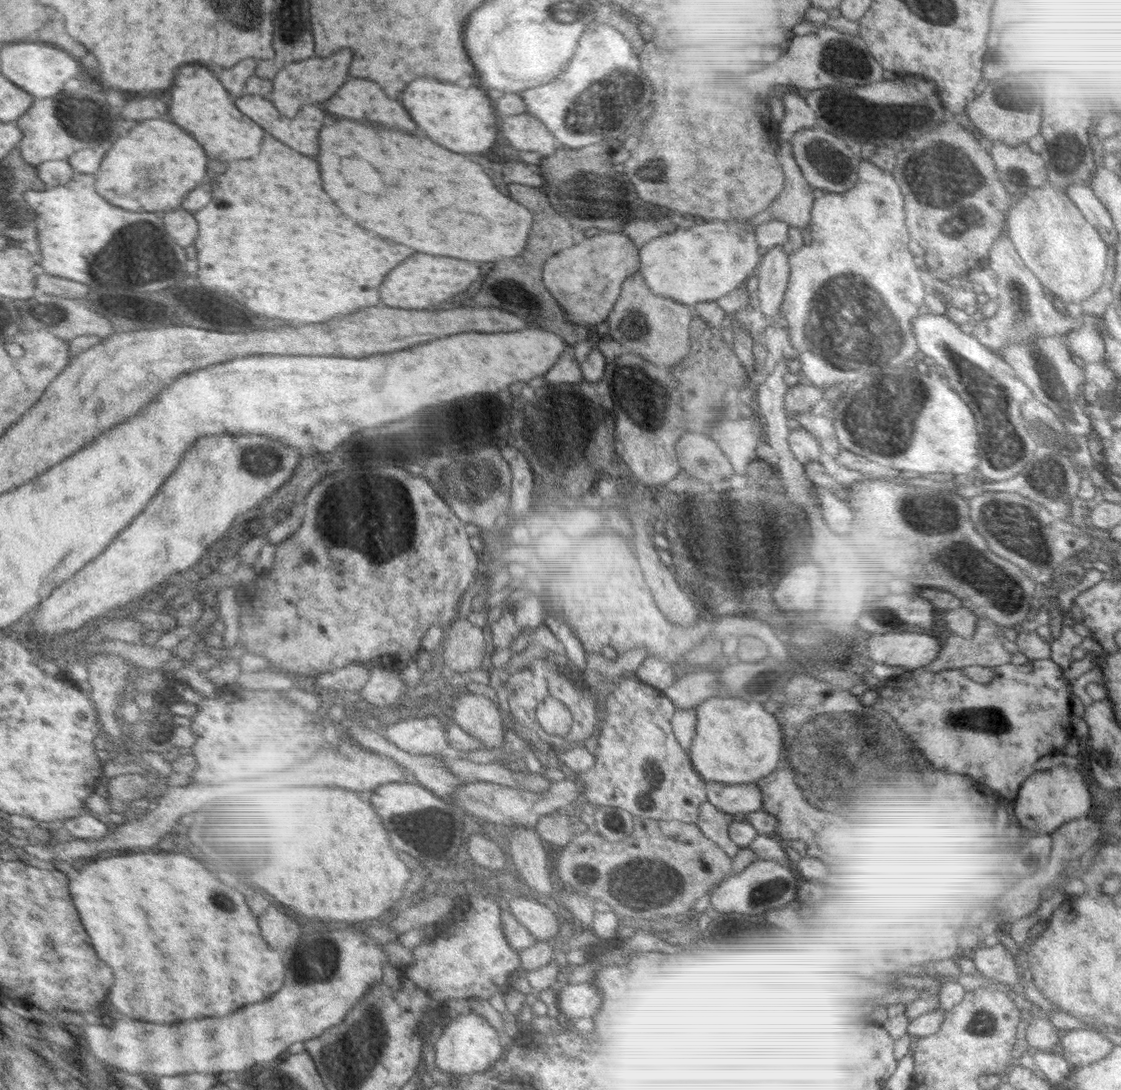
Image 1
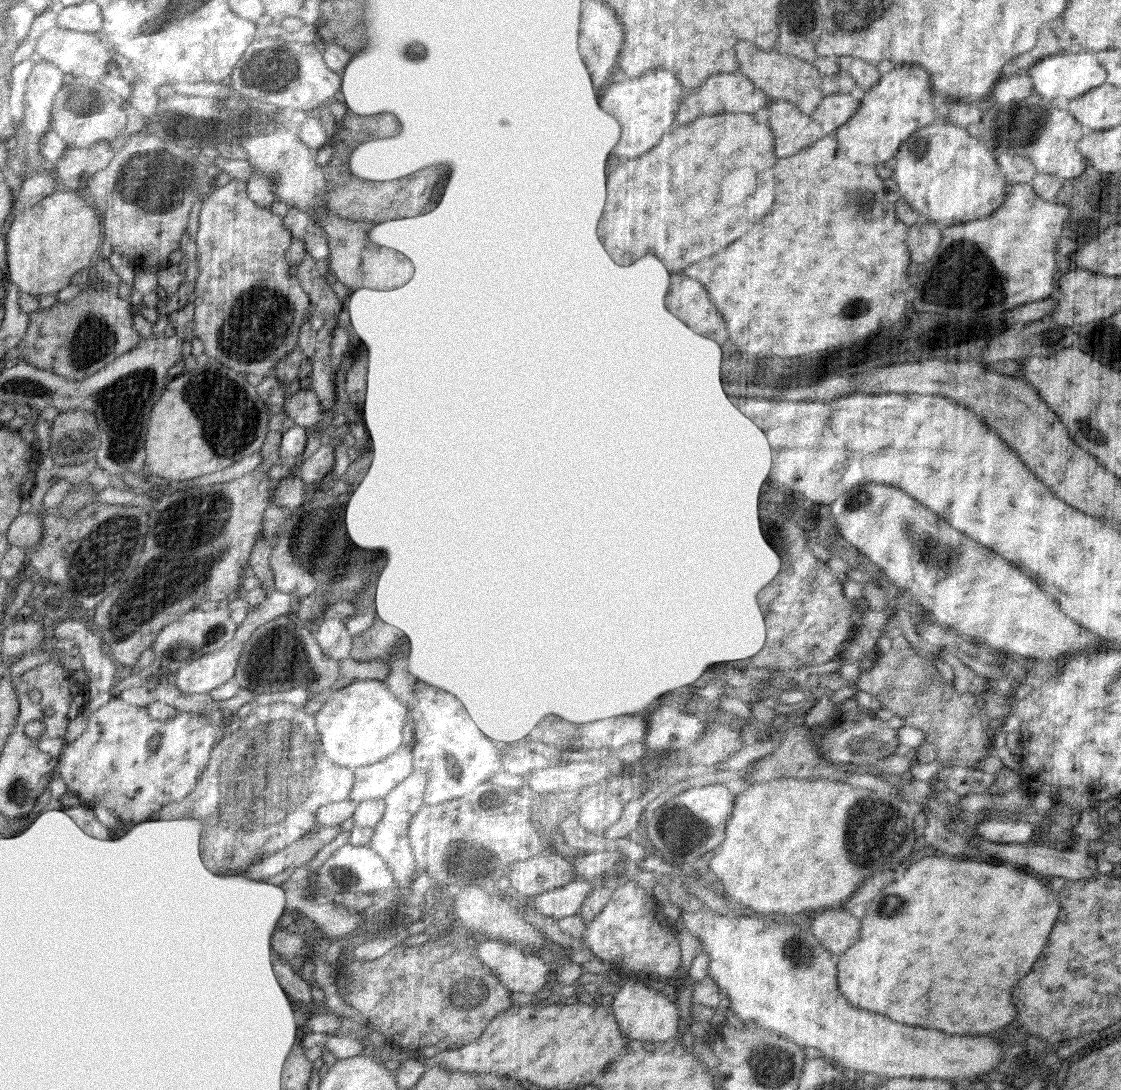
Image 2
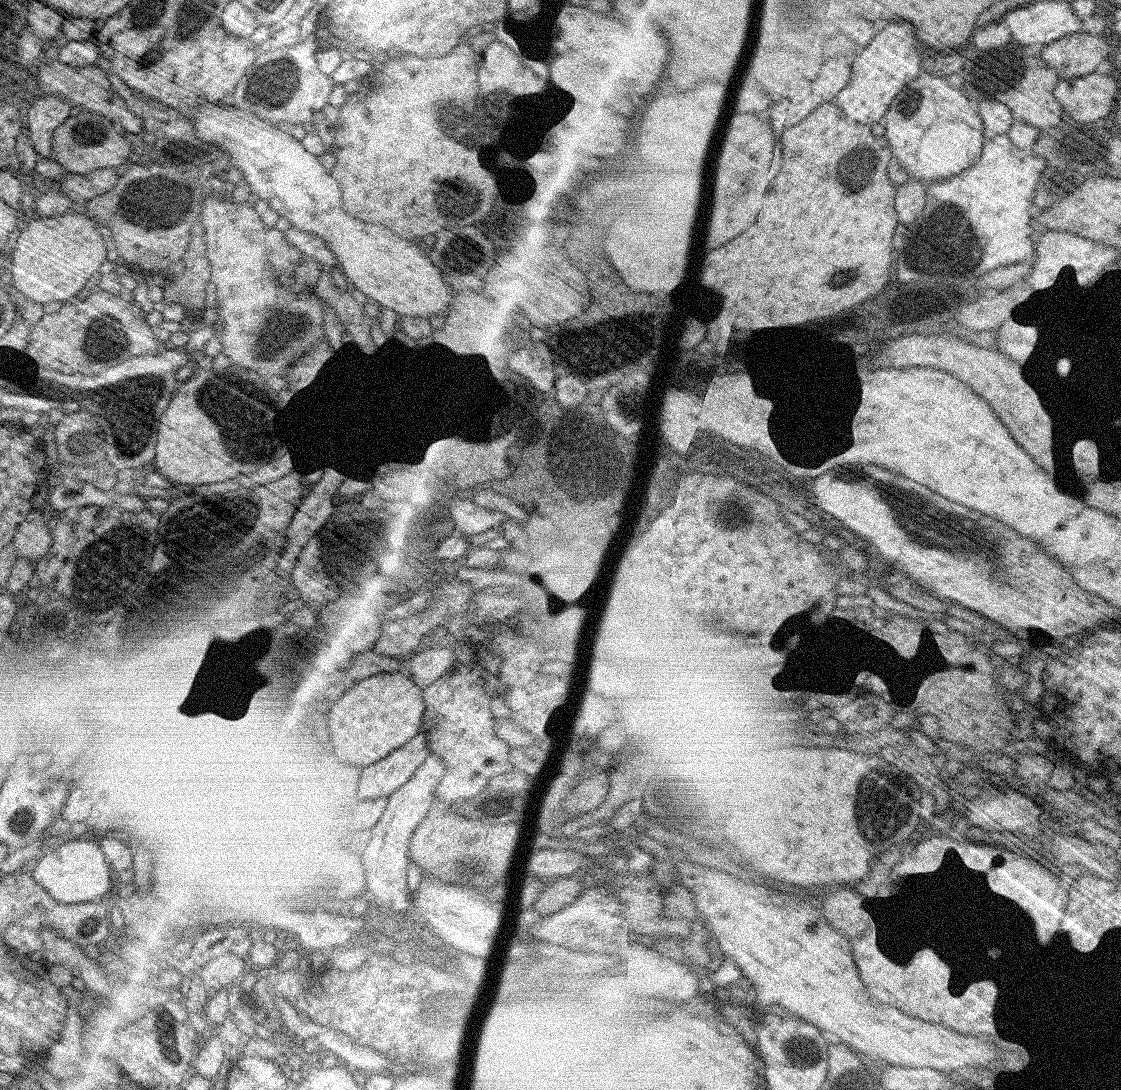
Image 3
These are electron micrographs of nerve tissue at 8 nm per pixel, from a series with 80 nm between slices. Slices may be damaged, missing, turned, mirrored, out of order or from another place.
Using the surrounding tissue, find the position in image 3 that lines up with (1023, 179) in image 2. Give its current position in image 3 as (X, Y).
(1004, 131)

